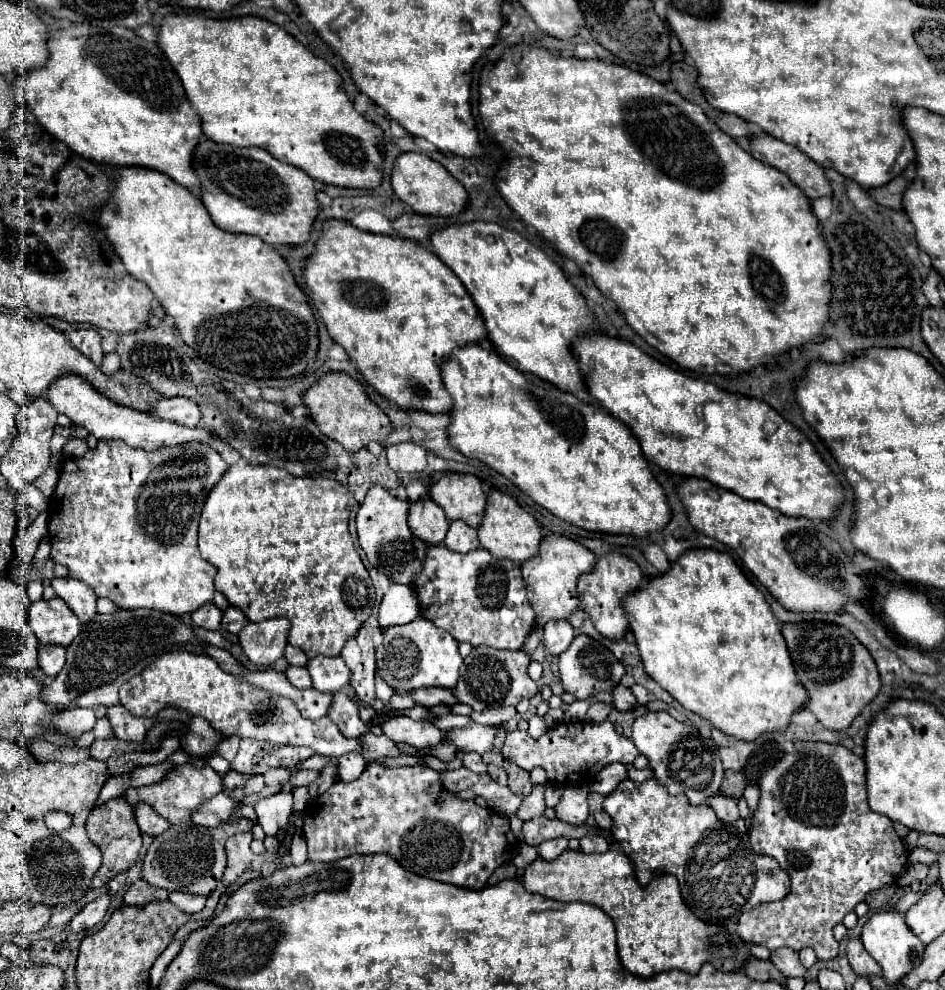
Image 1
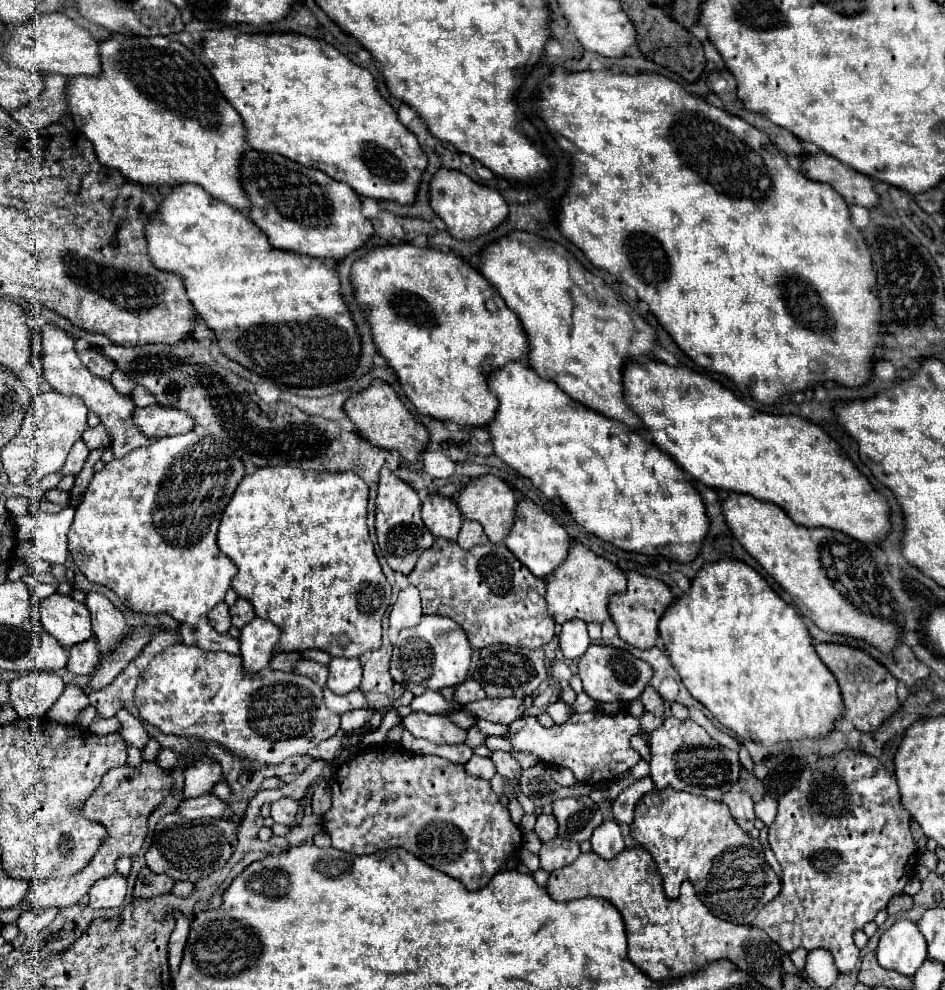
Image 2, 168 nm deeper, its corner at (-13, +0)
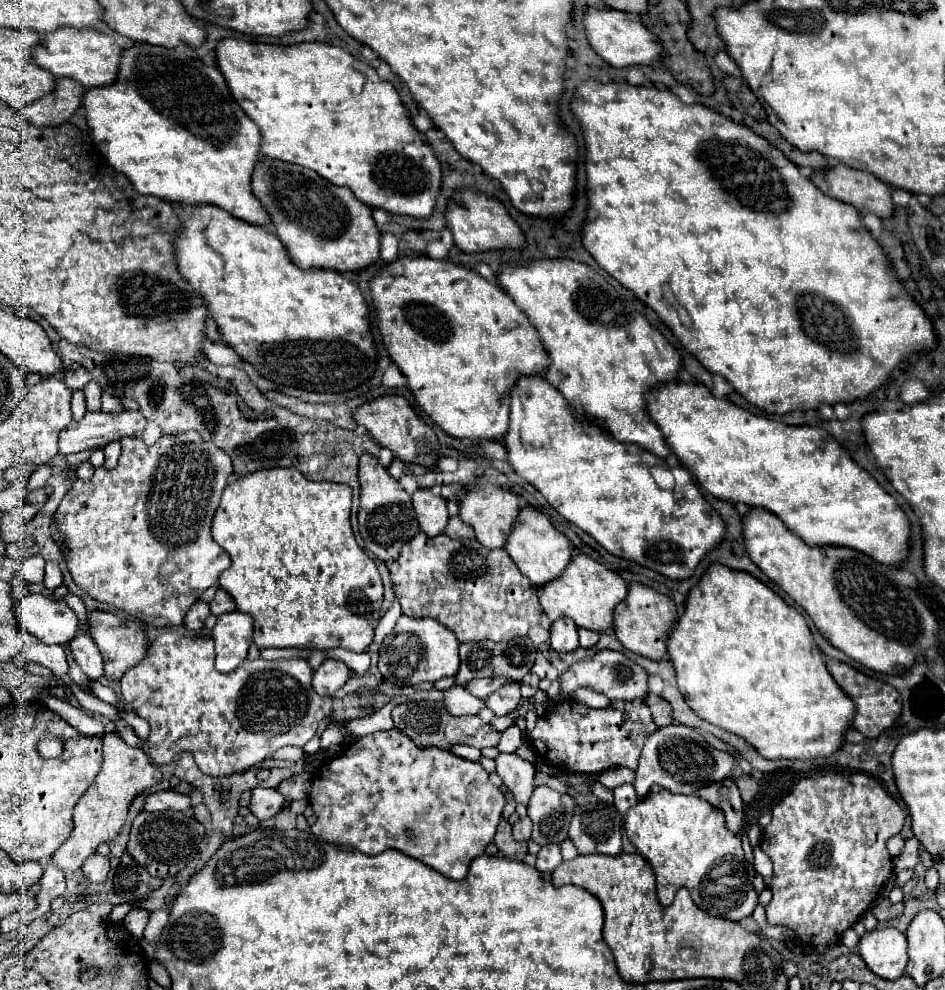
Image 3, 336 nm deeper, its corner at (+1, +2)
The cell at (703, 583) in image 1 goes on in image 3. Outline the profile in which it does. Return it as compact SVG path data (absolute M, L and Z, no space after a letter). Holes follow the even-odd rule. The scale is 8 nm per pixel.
M711 565L707 569L707 573L701 577L701 581L691 589L687 603L685 603L685 611L679 617L677 625L673 627L669 641L667 641L667 649L671 655L671 663L677 671L677 683L679 689L685 697L685 701L689 703L689 707L705 721L709 721L711 725L717 725L733 735L743 737L747 743L751 743L765 759L817 759L817 757L831 757L833 753L837 753L843 743L845 743L845 731L851 727L855 709L853 709L853 701L845 695L845 691L841 691L841 687L837 685L837 681L829 675L825 661L823 661L823 653L817 647L811 629L805 621L805 617L791 605L787 605L775 591L771 591L765 583L761 583L759 579L755 579L749 573L743 571L733 571L725 565Z

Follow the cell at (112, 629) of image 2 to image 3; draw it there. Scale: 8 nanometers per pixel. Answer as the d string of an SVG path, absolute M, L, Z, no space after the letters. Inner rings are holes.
M91 611L89 613L89 635L95 639L95 643L101 649L101 655L105 661L105 677L109 677L111 681L119 681L121 675L125 675L125 671L129 671L141 659L145 659L145 651L149 649L145 629L139 623L119 617L115 613Z

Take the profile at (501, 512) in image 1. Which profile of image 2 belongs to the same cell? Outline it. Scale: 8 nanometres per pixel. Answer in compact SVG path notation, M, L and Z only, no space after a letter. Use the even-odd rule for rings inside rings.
M523 499L517 503L515 523L513 523L513 529L509 531L509 535L505 537L505 545L535 577L545 579L549 573L553 573L565 561L569 543L571 543L571 537L567 535L567 531L539 505L535 505L529 499Z

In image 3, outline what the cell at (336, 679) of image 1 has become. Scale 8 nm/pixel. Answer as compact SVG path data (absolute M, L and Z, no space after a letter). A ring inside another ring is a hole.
M327 659L313 675L313 689L319 693L319 695L327 695L327 697L333 697L335 691L339 691L347 679L349 679L349 667L341 661L335 661L335 659Z

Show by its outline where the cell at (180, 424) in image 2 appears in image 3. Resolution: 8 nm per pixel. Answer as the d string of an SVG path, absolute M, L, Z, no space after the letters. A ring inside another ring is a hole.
M123 411L117 415L111 413L87 413L81 421L71 421L59 435L59 453L69 455L85 451L109 441L121 439L125 435L141 437L143 433L143 415L139 411Z

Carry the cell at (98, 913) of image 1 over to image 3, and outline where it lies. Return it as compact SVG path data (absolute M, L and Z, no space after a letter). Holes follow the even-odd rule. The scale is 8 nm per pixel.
M95 851L93 855L89 855L87 863L81 869L87 881L105 881L109 873L109 857Z

